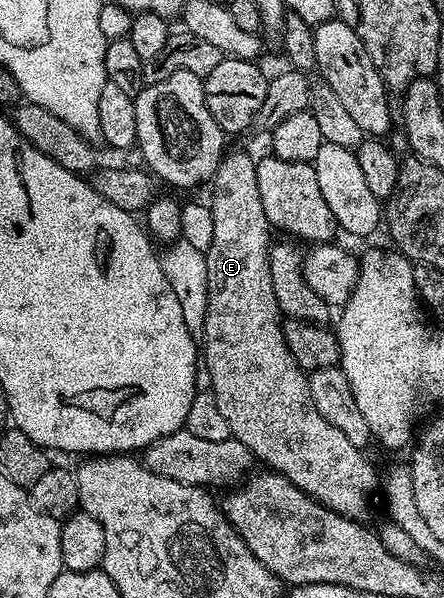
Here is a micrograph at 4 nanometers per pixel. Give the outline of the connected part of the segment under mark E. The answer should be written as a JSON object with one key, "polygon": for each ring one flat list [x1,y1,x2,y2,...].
{"polygon":[[235,150,224,153,223,158,219,161,219,166,215,170,214,178,210,179,211,199,209,205,213,216,213,242,206,250,207,256,207,275,209,276,209,300,207,301,207,311,205,312,205,324,203,325,203,336,201,339,201,360,205,364,209,364,209,376,211,377,211,395,217,400,217,409,221,411,221,416,225,416,225,421,229,423,231,429,231,437,236,438,241,444,245,444,245,448,249,448,249,452,256,459,263,461,264,467,270,468,275,473,285,476,294,484,301,492,305,492,309,497,320,502,322,506,328,506,333,512,337,512,341,516,351,518,354,522,366,523,367,517,371,514,371,501,377,498,377,491,381,486,381,478,375,474,375,466,366,458,364,451,354,446,352,441,344,436,338,428,333,428,333,424,329,424,329,420,325,420,325,416,321,416,321,412,317,412,317,404,313,404,313,396,309,392,309,384,307,383,308,375,297,364,297,360,293,360,293,352,289,352,289,348,285,344,285,336,283,335,283,323,281,321,281,311,277,304,277,296,273,292,273,280,269,272,269,252,273,245,273,227,270,220,265,216,265,208,261,205,261,191,257,189,257,168,255,167,256,159,250,158,243,150]]}

